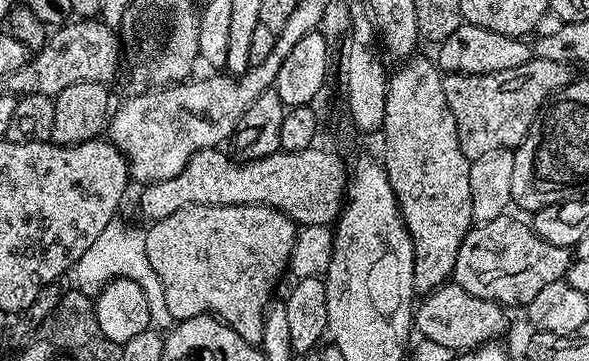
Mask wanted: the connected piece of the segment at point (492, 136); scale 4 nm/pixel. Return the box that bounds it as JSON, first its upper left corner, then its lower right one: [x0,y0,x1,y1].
[442,58,571,160]

